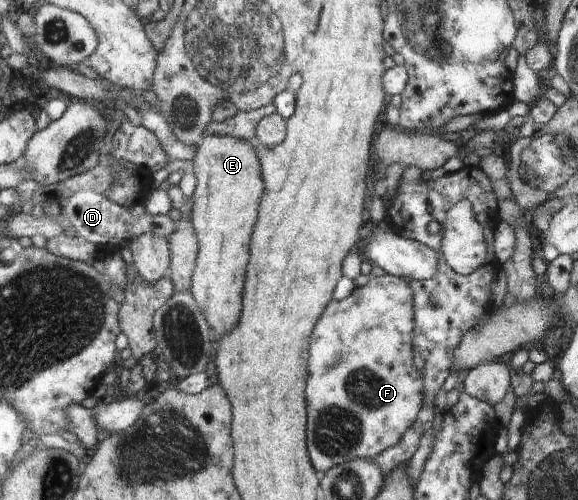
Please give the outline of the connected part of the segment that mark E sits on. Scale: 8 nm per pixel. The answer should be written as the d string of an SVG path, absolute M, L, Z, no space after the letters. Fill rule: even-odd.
M203 134L193 159L196 189L192 194L192 223L199 251L192 273L191 292L208 327L222 339L240 319L240 299L244 273L250 259L250 241L254 231L264 182L256 148L248 141L228 135Z

